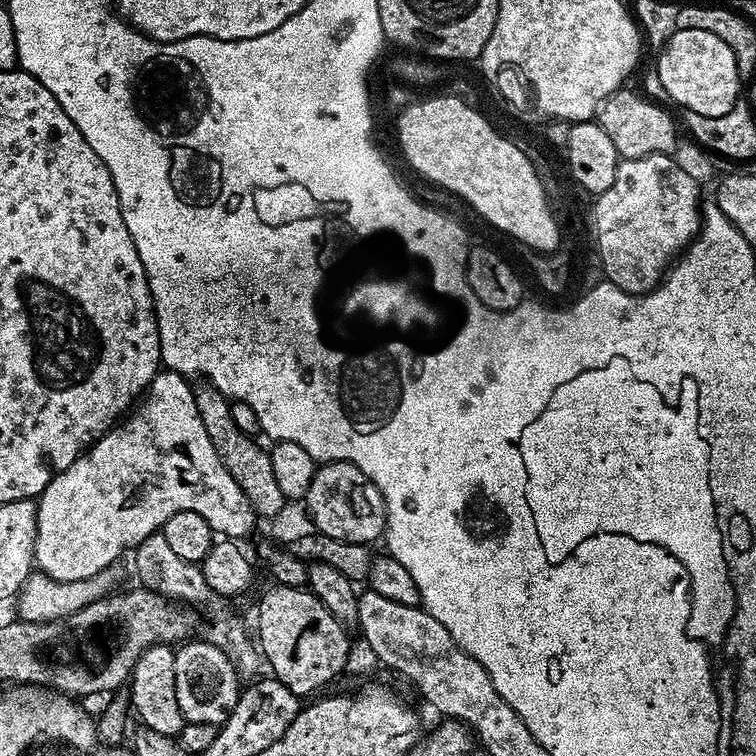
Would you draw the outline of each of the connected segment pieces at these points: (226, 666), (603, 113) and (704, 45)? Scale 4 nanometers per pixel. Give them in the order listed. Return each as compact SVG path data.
M204 638L189 639L175 649L174 686L178 706L190 724L222 725L228 721L242 691L242 679L230 658Z
M631 87L620 88L610 94L598 109L598 123L606 135L614 142L614 150L618 150L621 160L642 158L650 154L672 154L676 150L678 135L672 116L664 108L659 108L652 100L631 92Z
M676 29L676 33L659 49L656 60L656 76L664 87L664 92L676 104L681 104L683 111L694 114L721 117L729 113L737 99L742 96L740 76L734 50L706 30Z

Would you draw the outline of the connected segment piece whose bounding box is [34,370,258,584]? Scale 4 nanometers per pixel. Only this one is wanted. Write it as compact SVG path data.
M167 370L157 372L156 377L152 379L152 383L148 385L143 393L135 411L123 423L113 428L111 432L105 434L100 440L97 440L65 472L55 476L46 486L46 490L36 500L38 530L36 531L36 558L34 564L43 575L54 578L63 584L69 584L70 582L85 580L94 574L111 569L113 567L112 563L127 548L135 550L153 532L161 531L164 524L170 522L170 518L174 518L174 514L182 514L183 512L202 514L204 521L212 527L213 533L219 534L224 538L241 538L240 536L248 536L255 530L256 523L258 523L256 511L250 506L246 494L242 494L242 486L238 486L238 482L234 482L234 478L230 478L230 470L226 470L226 466L222 466L222 458L218 458L218 450L214 450L214 442L210 442L210 438L206 434L206 425L202 422L202 414L198 414L193 385L190 386L188 384L191 383L181 372L169 372Z

